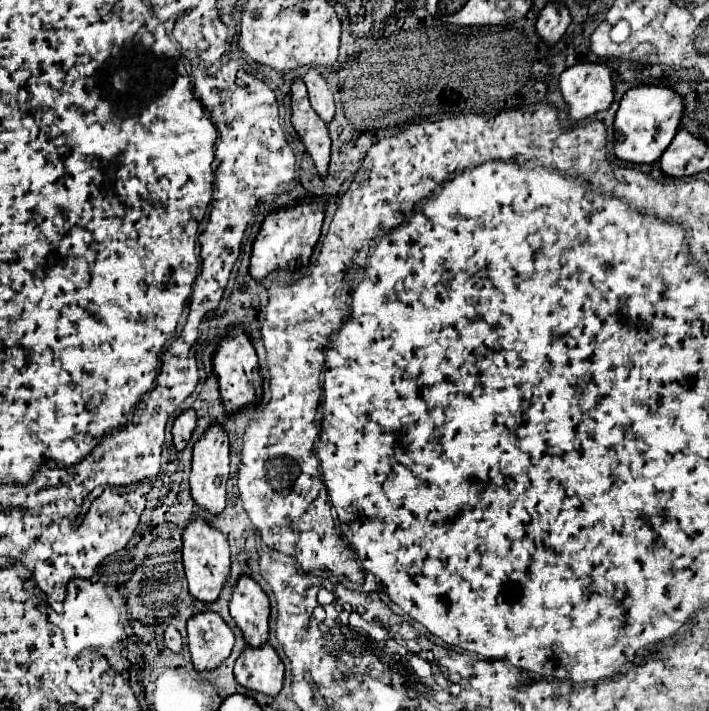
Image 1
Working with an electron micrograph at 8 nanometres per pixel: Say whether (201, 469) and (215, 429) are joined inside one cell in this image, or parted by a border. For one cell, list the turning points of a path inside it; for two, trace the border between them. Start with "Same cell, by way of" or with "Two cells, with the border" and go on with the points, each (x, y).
Same cell, by way of (204, 449)

